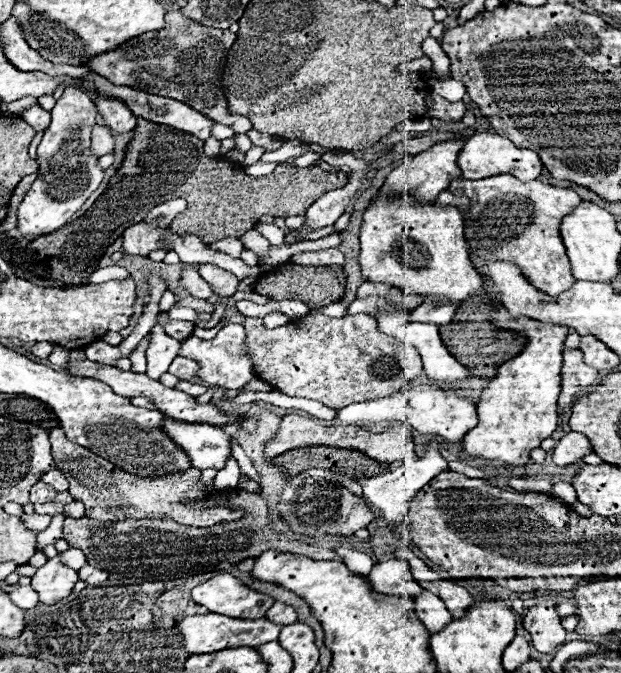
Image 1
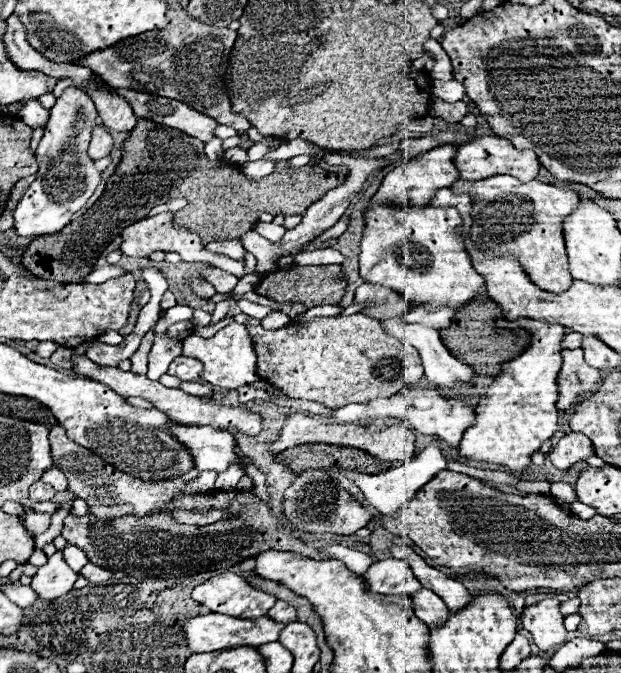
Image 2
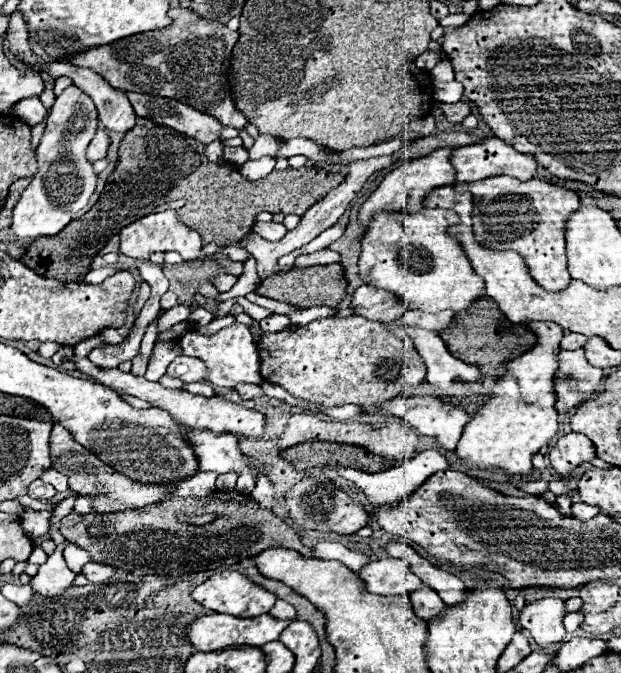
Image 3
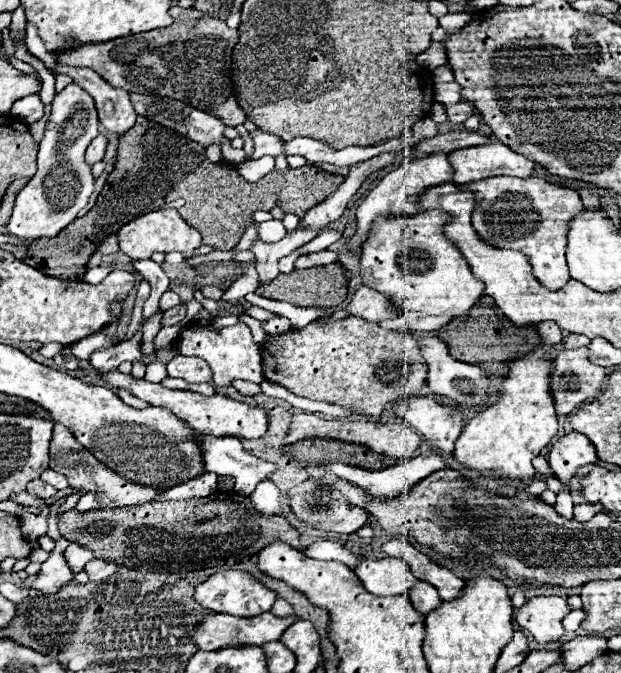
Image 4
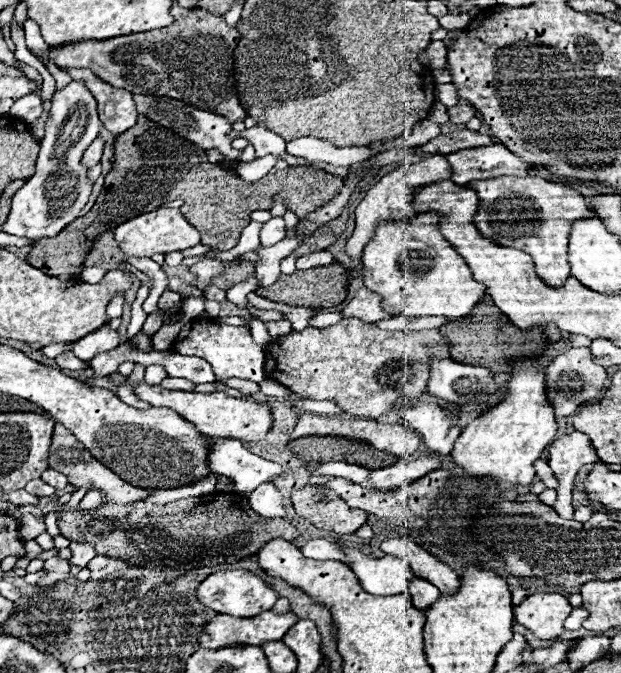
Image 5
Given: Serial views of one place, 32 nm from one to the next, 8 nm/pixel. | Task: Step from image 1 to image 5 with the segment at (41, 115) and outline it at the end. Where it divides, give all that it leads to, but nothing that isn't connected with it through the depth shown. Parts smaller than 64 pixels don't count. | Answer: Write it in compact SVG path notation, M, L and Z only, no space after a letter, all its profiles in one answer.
M26 94L22 98L18 98L10 110L10 116L30 124L34 120L38 120L42 114L42 100L36 94Z

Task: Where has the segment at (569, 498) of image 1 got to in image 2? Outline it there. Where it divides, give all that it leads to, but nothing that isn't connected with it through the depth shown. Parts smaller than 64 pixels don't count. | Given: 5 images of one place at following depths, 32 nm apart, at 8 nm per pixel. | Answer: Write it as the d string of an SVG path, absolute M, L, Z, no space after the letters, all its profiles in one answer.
M552 482L550 484L550 492L556 496L556 498L562 498L566 502L574 502L576 492L571 485L564 482Z

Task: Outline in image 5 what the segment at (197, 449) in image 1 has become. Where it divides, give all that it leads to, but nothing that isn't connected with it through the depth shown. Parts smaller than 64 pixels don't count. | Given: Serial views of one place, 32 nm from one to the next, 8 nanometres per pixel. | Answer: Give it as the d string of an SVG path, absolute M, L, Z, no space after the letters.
M216 440L208 464L214 474L232 476L236 482L236 492L244 494L246 498L260 484L272 482L274 476L286 472L286 468L278 462L270 462L252 454L240 440Z

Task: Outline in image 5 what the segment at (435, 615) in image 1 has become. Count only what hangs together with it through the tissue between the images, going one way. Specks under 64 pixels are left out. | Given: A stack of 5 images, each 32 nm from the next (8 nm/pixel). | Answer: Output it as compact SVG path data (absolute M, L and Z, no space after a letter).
M414 576L408 592L412 594L416 608L420 608L420 610L426 610L426 606L434 604L434 600L438 600L438 596L440 596L440 590L434 584L430 584L428 580L422 580L420 576Z

